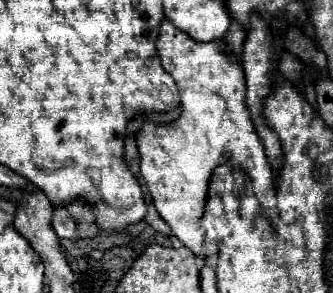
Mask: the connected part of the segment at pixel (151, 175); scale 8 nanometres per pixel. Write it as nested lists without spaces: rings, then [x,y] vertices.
[[[164,19],[156,47],[162,67],[172,75],[180,89],[182,113],[172,125],[142,125],[138,133],[140,173],[150,189],[156,211],[170,225],[172,235],[178,237],[196,257],[204,259],[204,233],[198,227],[198,221],[204,215],[212,171],[222,163],[236,163],[244,169],[252,179],[254,195],[272,225],[276,225],[278,219],[274,175],[244,101],[244,71],[236,59],[224,51],[224,43],[220,39],[196,43]]]

